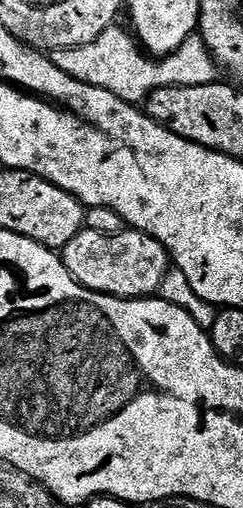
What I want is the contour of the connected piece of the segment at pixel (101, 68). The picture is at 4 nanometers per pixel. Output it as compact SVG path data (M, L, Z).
M116 25L105 29L105 33L97 37L97 41L89 41L89 45L80 47L66 47L64 51L52 51L49 57L66 75L72 75L77 81L88 83L97 89L105 89L132 105L146 100L157 89L216 82L217 64L203 44L202 34L196 33L188 37L172 55L154 59L143 50L134 34L126 26L123 27Z

